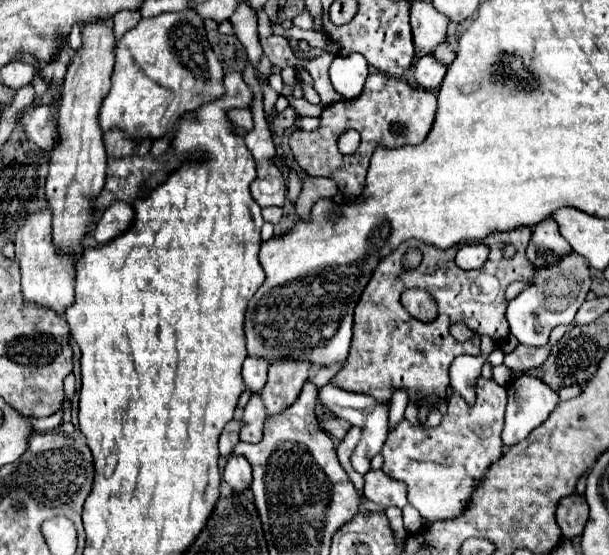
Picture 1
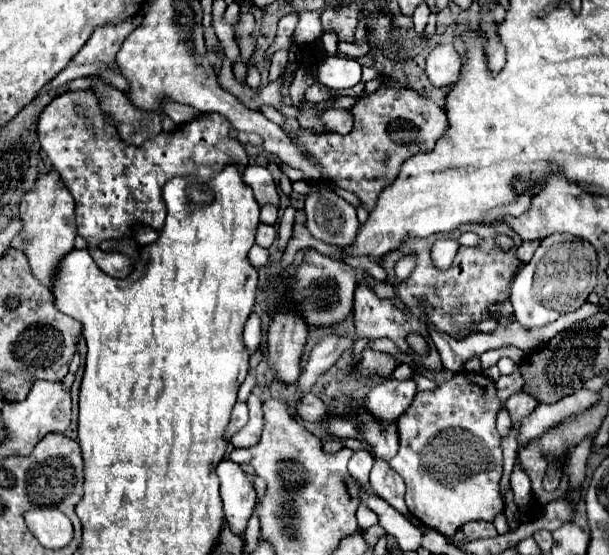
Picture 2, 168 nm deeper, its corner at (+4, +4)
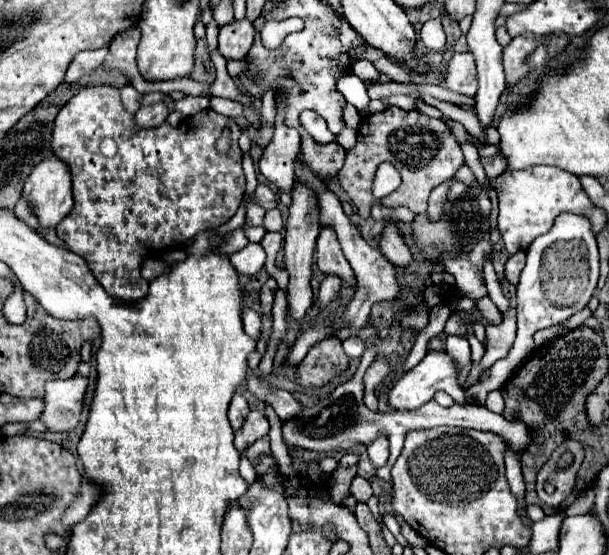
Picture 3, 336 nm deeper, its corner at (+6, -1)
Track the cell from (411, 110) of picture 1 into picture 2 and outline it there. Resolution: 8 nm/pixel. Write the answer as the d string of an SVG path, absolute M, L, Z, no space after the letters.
M387 76L379 78L383 78L385 84L375 94L359 98L353 106L355 128L351 134L333 138L333 132L317 136L301 130L297 138L297 144L315 156L317 164L321 164L327 180L339 188L355 192L367 212L377 204L379 192L397 178L403 162L417 152L431 152L449 126L445 112L433 100L401 86L397 80Z

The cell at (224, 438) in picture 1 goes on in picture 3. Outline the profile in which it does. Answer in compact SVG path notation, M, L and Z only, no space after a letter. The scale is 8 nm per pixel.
M235 393L235 397L231 399L231 405L229 405L229 421L231 421L231 427L235 431L241 427L241 423L247 417L247 413L249 413L249 405L247 405L245 397L239 395L239 393Z

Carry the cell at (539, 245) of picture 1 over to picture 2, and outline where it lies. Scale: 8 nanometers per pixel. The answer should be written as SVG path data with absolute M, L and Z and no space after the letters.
M533 240L533 242L523 242L519 248L517 248L517 260L519 262L523 262L523 264L527 264L529 260L531 260L531 256L533 256L533 252L535 252L535 248L539 246L539 240Z

